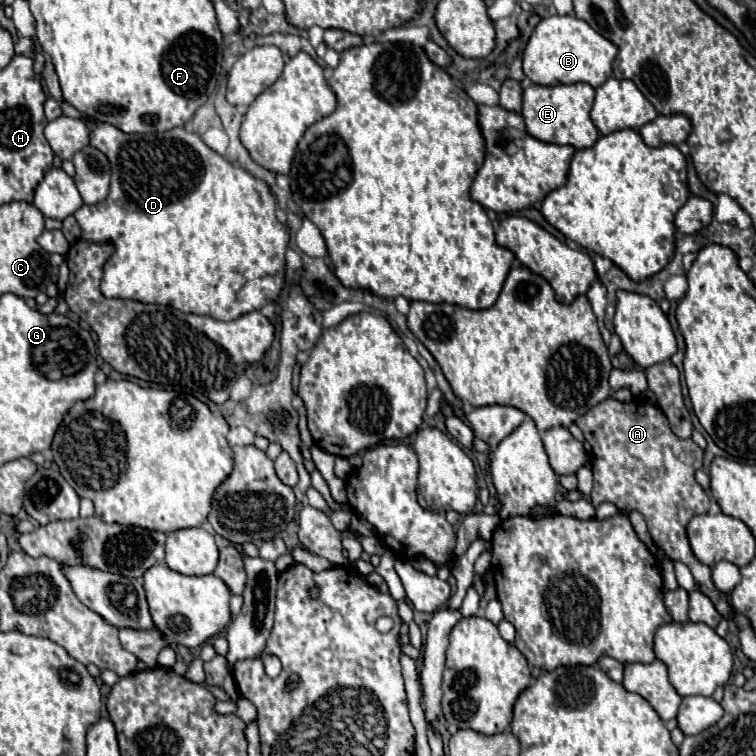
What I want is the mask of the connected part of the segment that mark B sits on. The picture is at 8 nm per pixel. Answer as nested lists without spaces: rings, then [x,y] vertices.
[[[556,14],[540,20],[540,24],[530,34],[522,54],[522,68],[526,78],[540,86],[586,82],[598,88],[612,76],[612,60],[616,54],[616,46],[594,32],[584,20],[578,20],[576,16]]]

